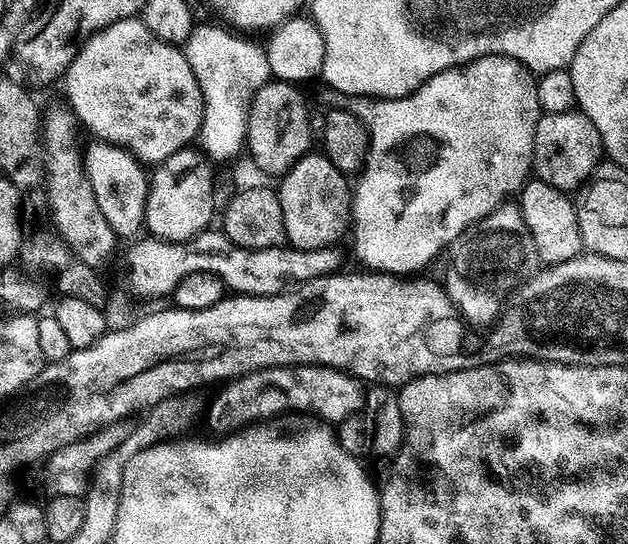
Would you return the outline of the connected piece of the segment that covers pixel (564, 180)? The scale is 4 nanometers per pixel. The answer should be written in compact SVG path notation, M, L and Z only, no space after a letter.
M579 109L557 114L541 113L534 132L532 153L532 168L539 181L565 192L579 191L597 173L596 165L603 154L604 145L598 128L594 128L592 121Z

